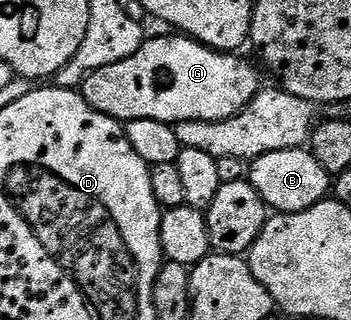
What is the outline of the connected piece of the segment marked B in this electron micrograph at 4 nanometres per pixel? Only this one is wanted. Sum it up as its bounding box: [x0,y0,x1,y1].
[247,148,331,213]

